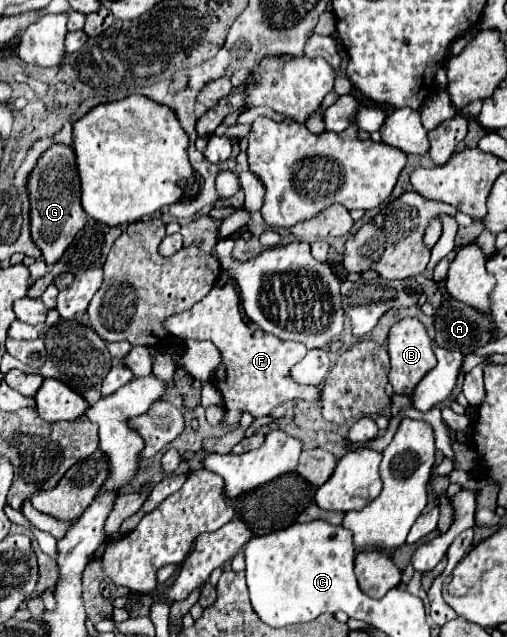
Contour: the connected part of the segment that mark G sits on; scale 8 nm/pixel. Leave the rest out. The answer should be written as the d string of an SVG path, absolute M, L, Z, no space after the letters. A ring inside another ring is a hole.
M52 143L30 171L26 189L30 199L30 237L42 251L46 265L52 265L62 257L66 247L74 241L76 233L86 225L88 217L80 203L80 175L74 149L70 145Z

